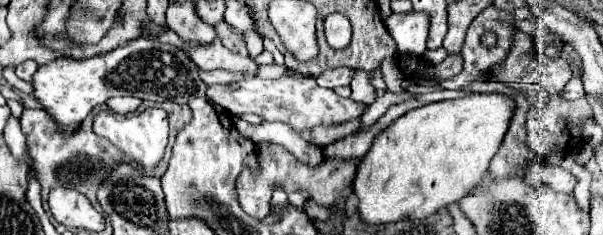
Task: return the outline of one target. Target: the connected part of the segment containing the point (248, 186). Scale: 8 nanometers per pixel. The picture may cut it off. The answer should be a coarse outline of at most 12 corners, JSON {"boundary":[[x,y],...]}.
{"boundary":[[259,144],[259,170],[237,180],[241,208],[263,218],[271,192],[307,190],[323,206],[353,192],[355,160],[301,164]]}

